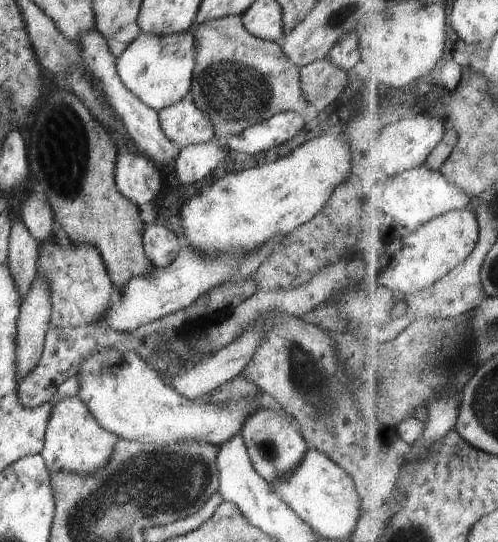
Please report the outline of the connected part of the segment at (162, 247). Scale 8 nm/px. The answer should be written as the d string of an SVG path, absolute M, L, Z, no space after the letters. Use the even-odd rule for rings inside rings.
M146 225L143 233L145 256L155 268L168 267L179 256L183 241L161 225Z

